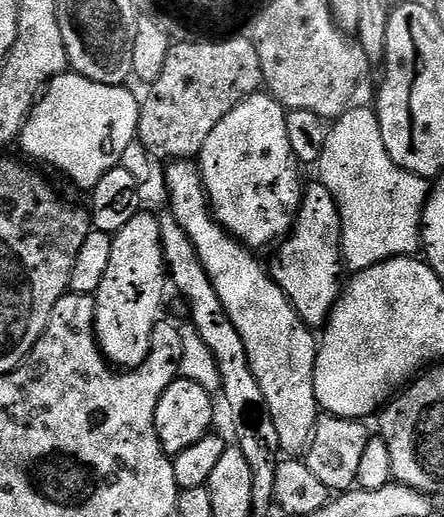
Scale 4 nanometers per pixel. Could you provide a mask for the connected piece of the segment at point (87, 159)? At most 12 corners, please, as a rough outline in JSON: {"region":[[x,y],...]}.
{"region":[[72,70],[21,127],[38,165],[91,190],[137,140],[128,87]]}

